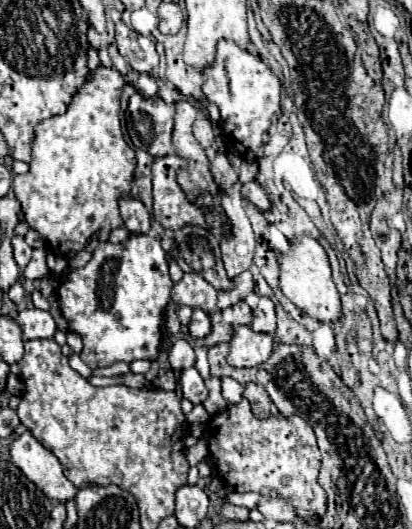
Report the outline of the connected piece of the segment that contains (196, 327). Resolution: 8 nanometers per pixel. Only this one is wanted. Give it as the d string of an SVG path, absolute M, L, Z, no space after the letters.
M195 309L193 317L191 317L191 323L189 323L189 335L195 337L195 339L203 339L203 337L209 335L209 331L211 331L209 315L201 309Z

